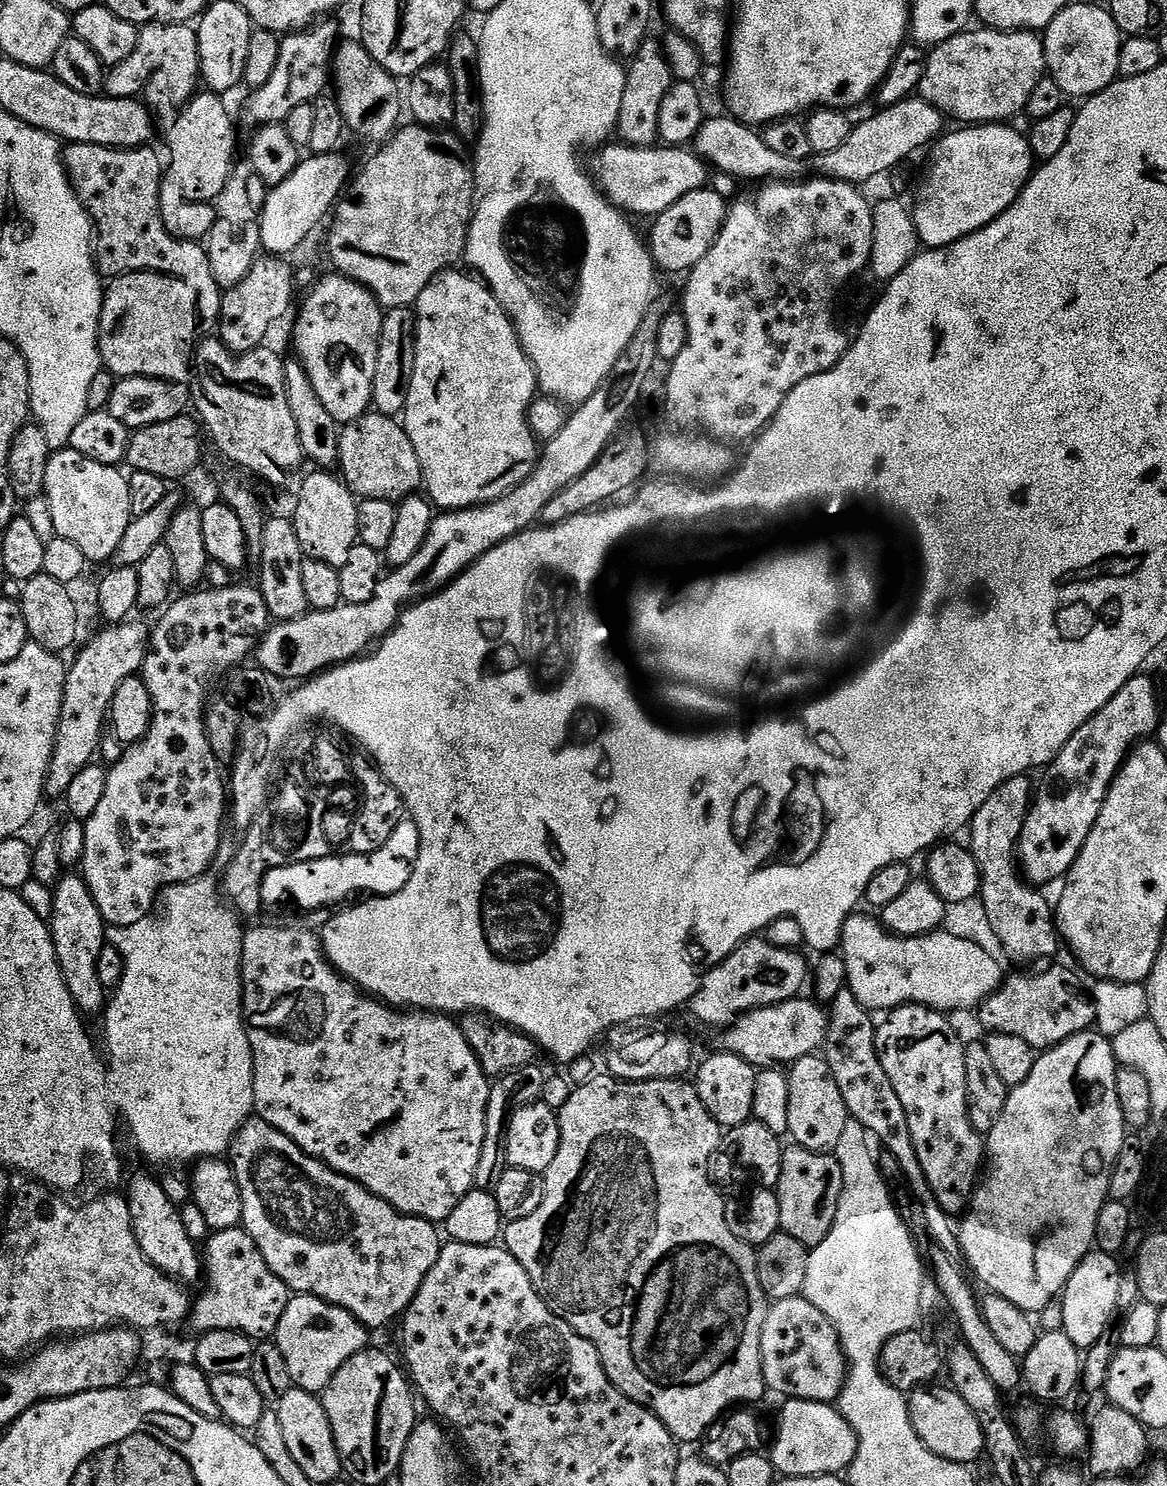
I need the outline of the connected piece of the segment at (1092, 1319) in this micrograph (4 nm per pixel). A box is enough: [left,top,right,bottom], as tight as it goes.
[1060,1249,1123,1352]

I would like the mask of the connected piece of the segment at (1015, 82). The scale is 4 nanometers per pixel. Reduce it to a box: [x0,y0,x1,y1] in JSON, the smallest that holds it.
[918,31,1048,126]

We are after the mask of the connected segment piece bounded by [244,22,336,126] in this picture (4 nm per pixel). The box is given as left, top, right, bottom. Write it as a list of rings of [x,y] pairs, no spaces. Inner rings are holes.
[[[320,22],[302,33],[292,34],[279,45],[277,65],[266,86],[253,91],[248,97],[248,109],[244,120],[253,126],[279,125],[298,107],[311,105],[312,99],[330,80],[330,61],[333,59],[332,47],[336,44],[336,28],[332,22]]]

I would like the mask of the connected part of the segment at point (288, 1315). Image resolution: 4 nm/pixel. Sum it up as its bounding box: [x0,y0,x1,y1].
[274,1294,369,1394]

